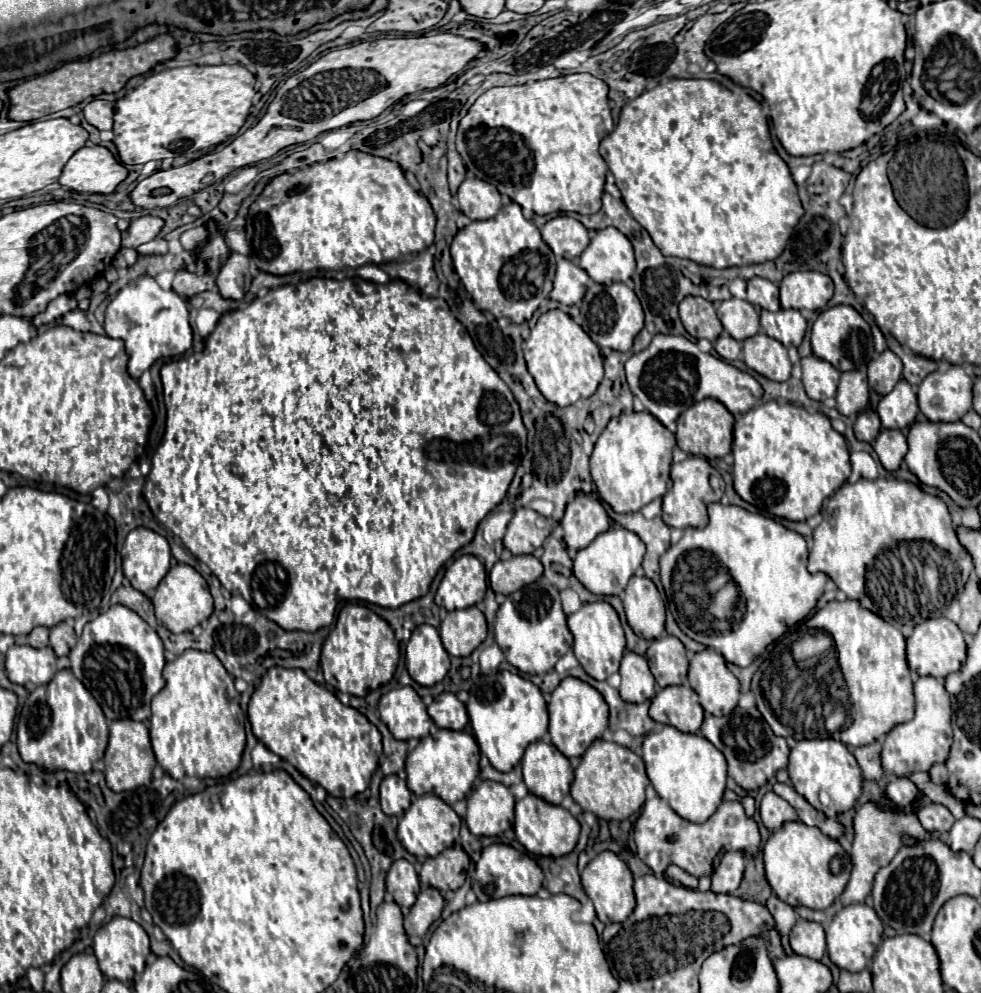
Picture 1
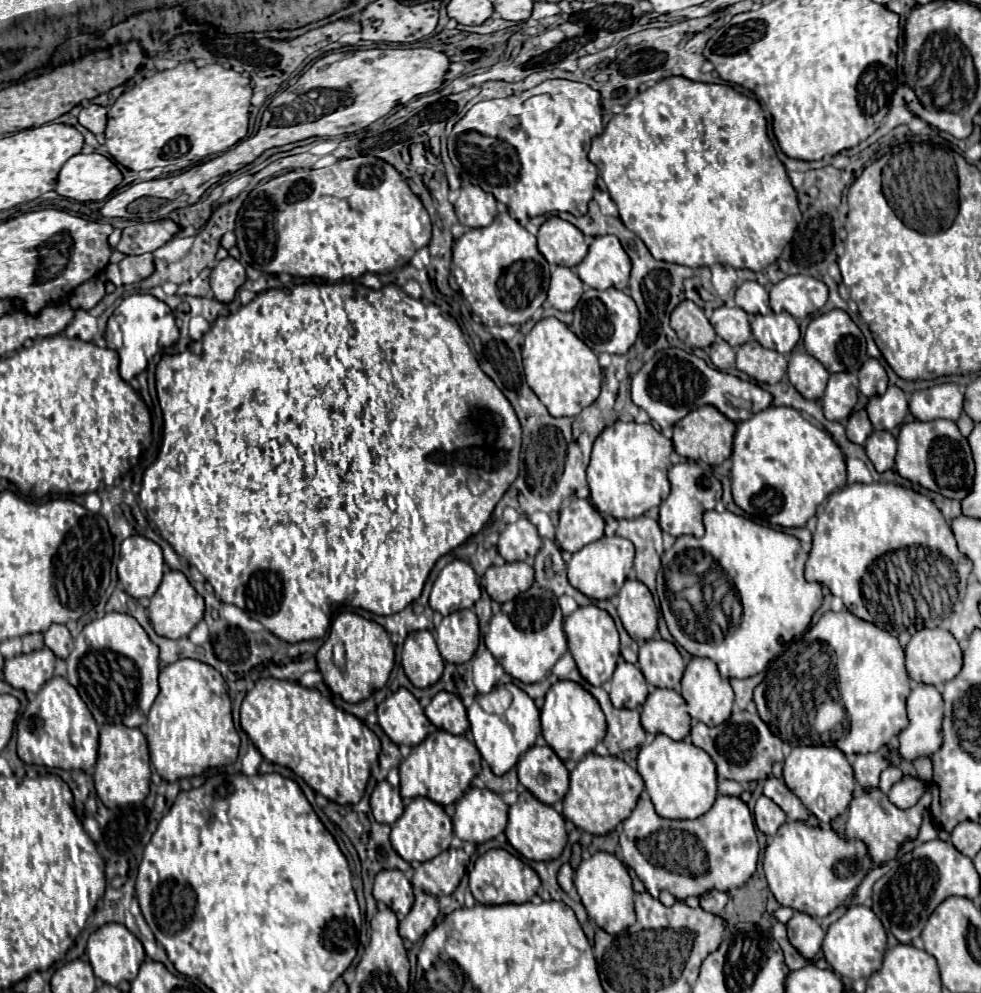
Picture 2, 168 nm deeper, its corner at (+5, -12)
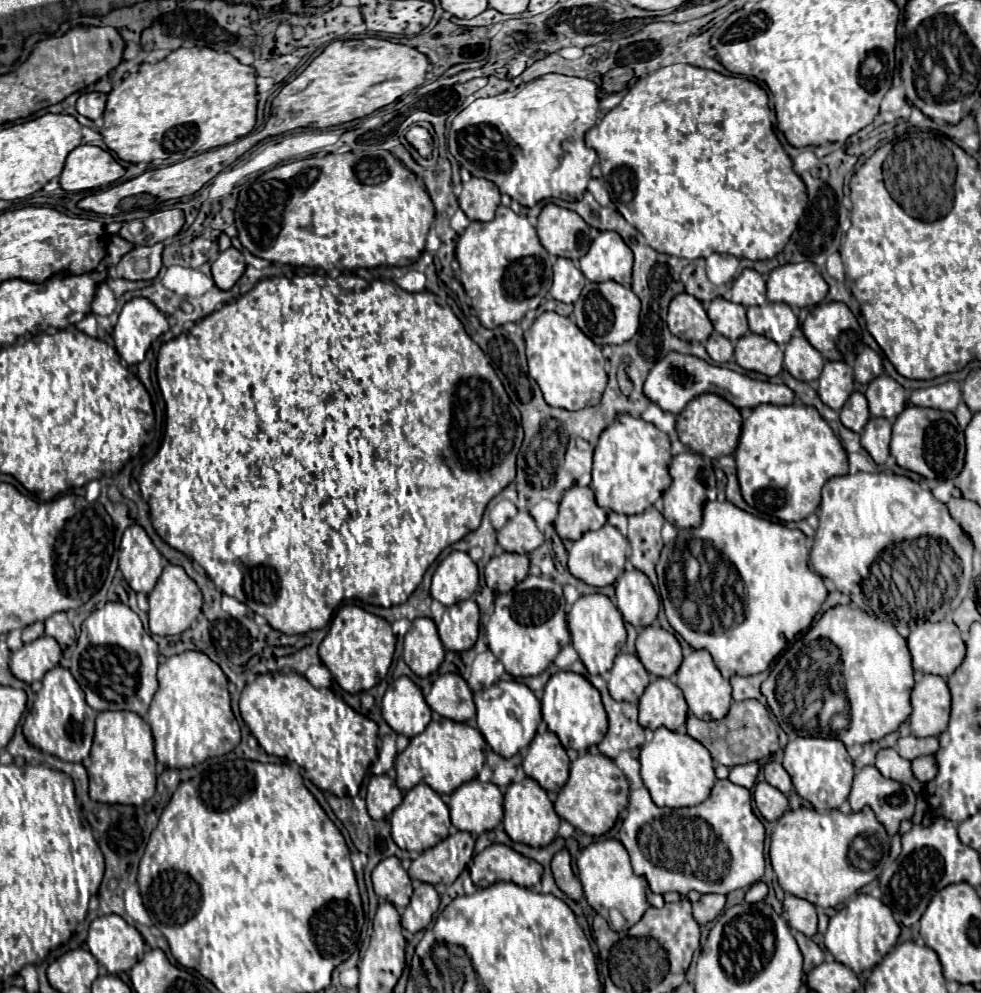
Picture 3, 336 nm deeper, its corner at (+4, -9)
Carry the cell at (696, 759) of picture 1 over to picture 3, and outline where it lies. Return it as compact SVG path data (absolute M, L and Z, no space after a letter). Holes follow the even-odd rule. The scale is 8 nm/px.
M660 727L654 731L654 739L640 749L640 775L646 785L646 789L652 795L652 801L660 807L692 807L700 805L708 799L708 793L712 791L712 785L716 783L714 777L714 761L696 739L688 737L686 733L668 731L666 727Z

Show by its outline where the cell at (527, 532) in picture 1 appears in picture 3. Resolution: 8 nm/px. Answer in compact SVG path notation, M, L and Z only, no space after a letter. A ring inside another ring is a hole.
M518 511L518 515L498 531L498 543L508 553L528 555L544 543L544 535L528 511Z

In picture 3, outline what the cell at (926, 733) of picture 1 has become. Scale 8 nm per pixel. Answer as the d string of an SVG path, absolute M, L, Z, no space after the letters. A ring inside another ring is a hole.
M922 677L912 689L910 731L914 737L938 737L948 727L950 691L942 677Z

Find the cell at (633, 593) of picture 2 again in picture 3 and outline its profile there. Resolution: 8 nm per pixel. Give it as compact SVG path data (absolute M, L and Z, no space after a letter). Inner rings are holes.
M632 569L624 571L616 581L616 607L620 609L624 621L634 625L636 629L650 627L656 621L660 601L658 595L644 577L644 573Z

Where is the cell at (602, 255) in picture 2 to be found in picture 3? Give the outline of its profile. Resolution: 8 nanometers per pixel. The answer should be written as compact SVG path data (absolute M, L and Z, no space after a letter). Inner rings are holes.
M602 231L590 245L590 251L580 259L580 271L586 275L588 281L620 281L620 285L630 285L632 251L616 231Z

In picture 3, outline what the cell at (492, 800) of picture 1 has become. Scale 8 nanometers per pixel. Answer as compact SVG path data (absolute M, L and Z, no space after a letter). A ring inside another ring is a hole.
M472 779L452 793L450 819L458 831L480 835L492 831L502 819L502 793L494 783L480 783Z

